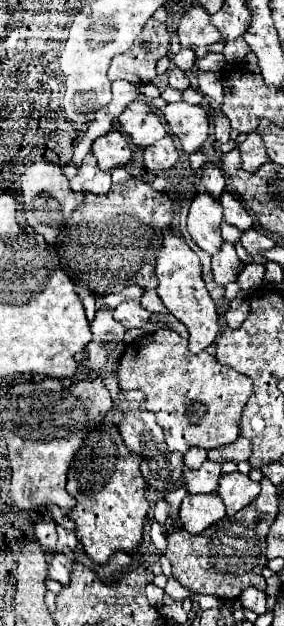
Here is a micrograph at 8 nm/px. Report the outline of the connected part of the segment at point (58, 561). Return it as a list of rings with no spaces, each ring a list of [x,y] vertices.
[[[56,553],[56,555],[52,557],[50,569],[48,569],[50,579],[58,581],[60,585],[68,585],[68,583],[70,583],[72,565],[74,565],[74,553]]]

